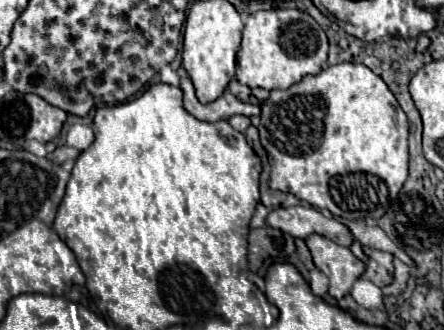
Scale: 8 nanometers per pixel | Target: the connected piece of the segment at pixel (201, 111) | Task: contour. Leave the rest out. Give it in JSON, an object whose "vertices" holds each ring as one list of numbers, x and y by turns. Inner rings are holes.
{"vertices":[[188,77,180,79,180,89,184,91,184,107,188,113,192,113,196,119,202,121,218,121,218,119,228,119,232,115,260,115,260,105,252,103,242,103,238,101,230,91,224,91,216,101,202,105,196,95,194,95,194,85]]}

